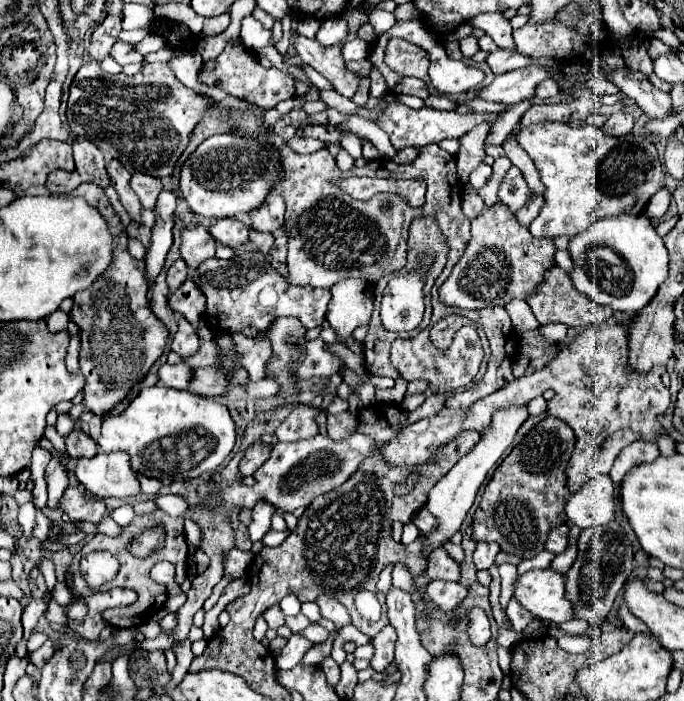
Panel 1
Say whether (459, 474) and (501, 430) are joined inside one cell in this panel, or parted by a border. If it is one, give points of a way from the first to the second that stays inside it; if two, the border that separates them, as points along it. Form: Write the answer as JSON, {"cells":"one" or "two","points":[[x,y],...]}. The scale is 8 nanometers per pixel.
{"cells":"one","points":[[483,455]]}

